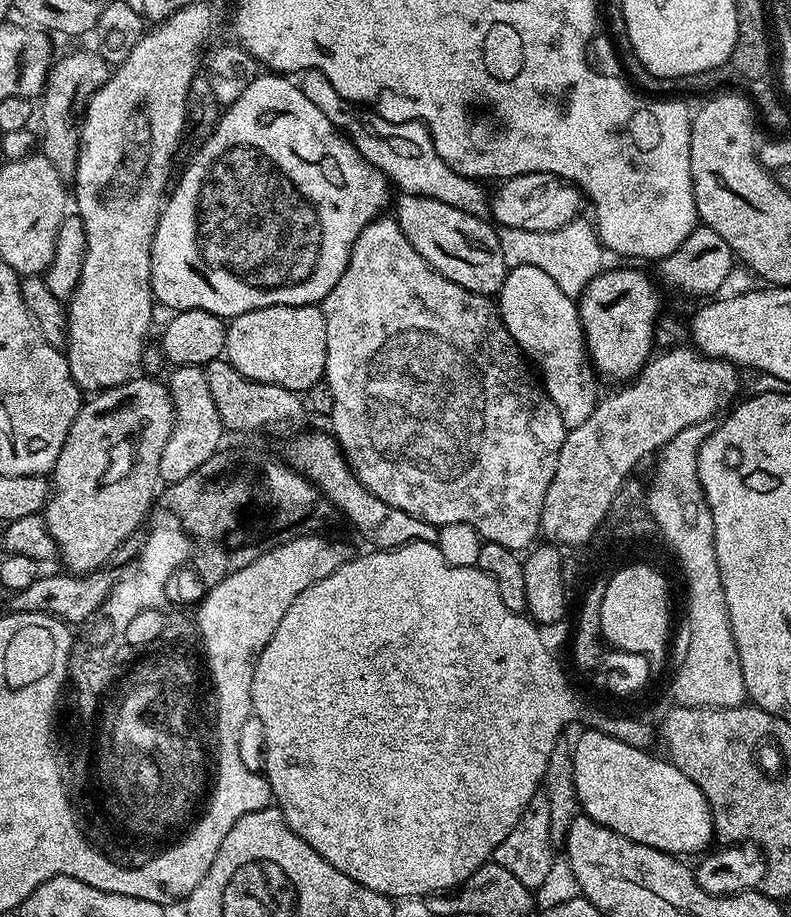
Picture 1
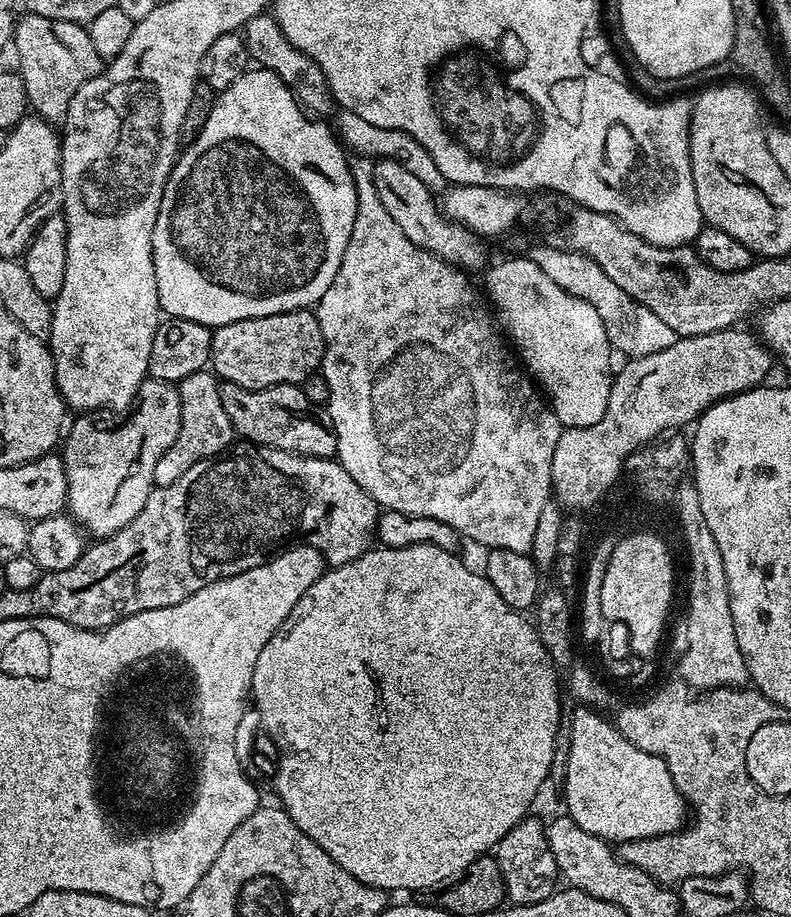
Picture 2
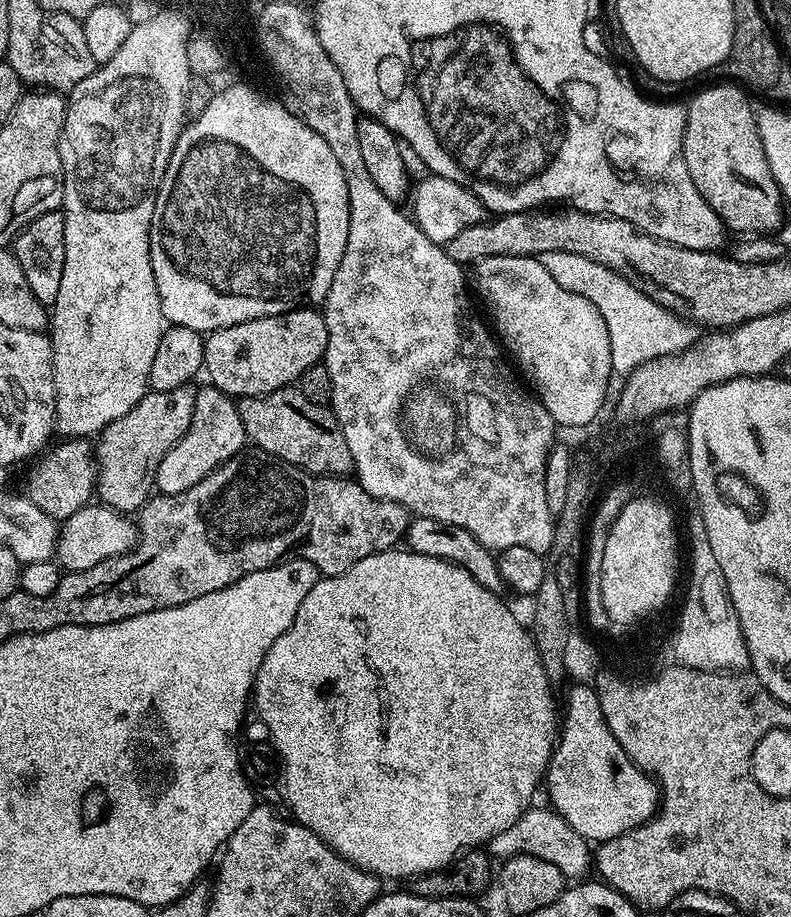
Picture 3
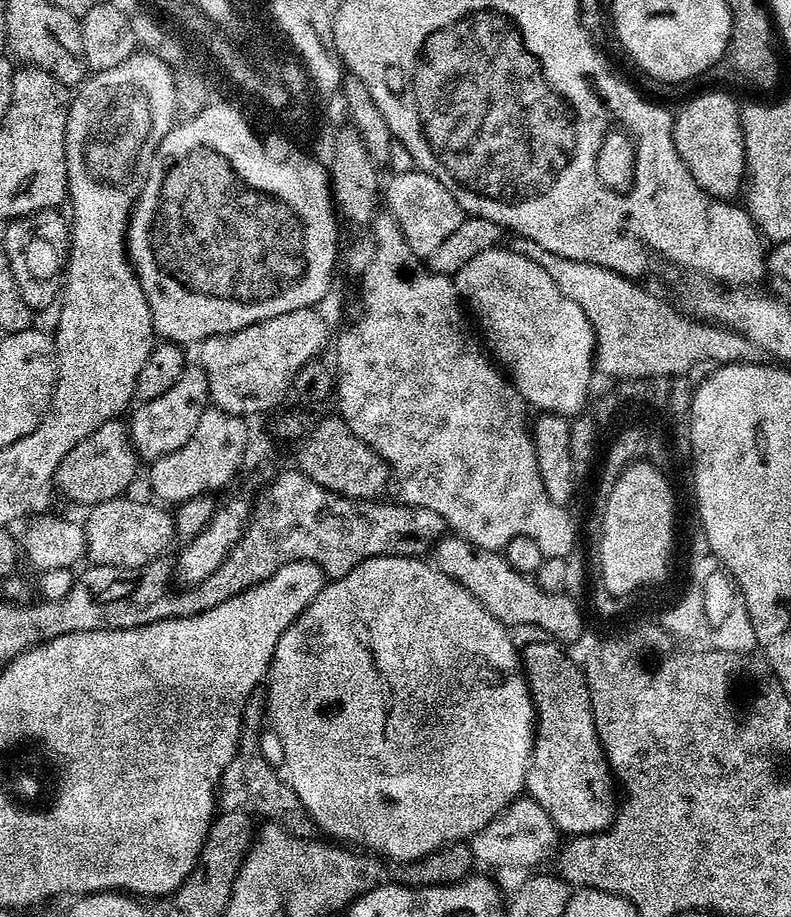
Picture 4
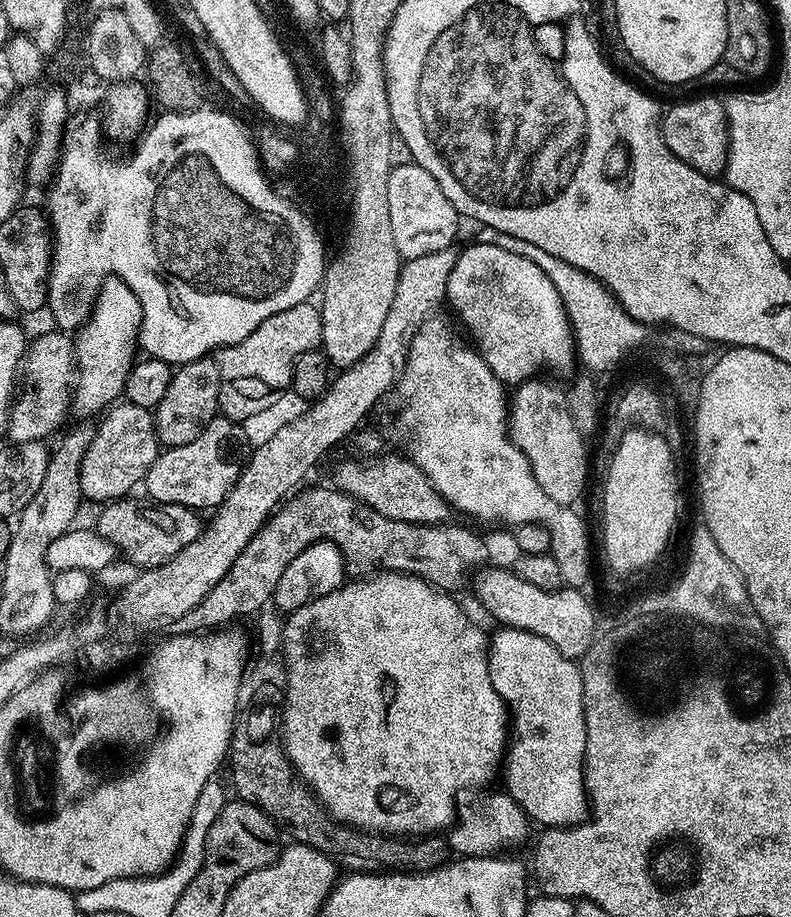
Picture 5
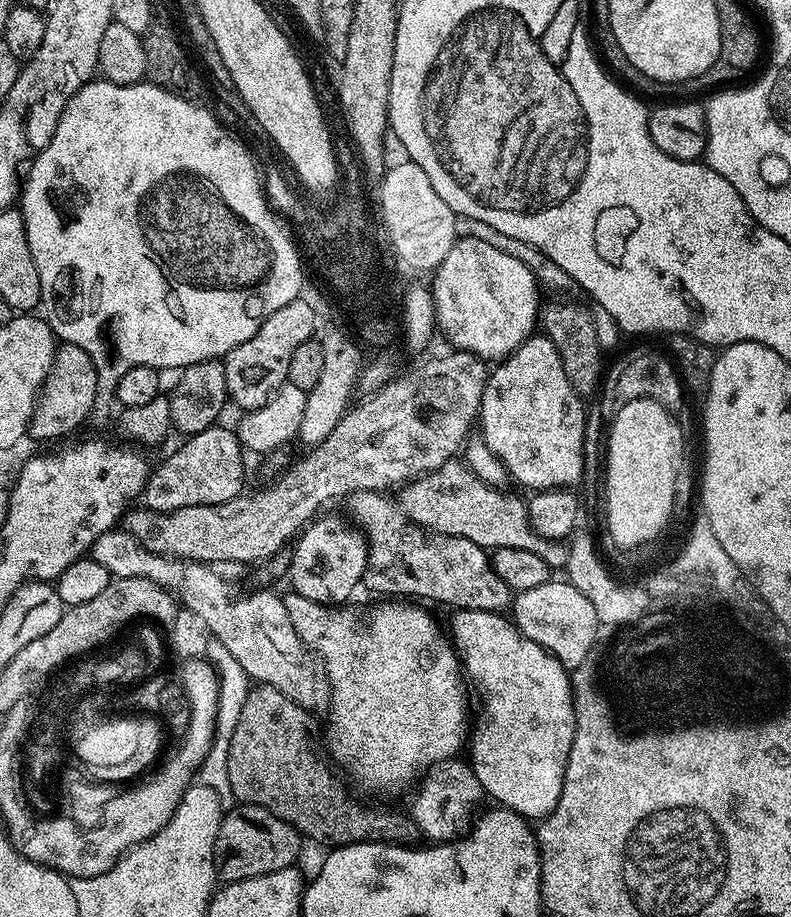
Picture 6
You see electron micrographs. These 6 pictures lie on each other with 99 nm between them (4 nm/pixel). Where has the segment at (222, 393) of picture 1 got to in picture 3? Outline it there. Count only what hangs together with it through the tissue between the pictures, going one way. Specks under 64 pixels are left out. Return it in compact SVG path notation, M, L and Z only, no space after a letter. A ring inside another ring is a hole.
M295 386L279 388L265 396L242 396L236 400L238 418L242 418L242 430L249 441L257 444L261 453L284 460L309 472L311 476L343 476L353 471L350 458L350 446L346 446L346 438L342 438L340 424L332 413L331 407L315 404L307 400Z

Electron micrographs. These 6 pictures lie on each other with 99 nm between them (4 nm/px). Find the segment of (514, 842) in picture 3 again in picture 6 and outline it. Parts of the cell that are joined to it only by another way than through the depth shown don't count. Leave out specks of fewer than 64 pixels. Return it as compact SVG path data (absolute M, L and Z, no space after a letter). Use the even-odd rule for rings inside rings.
M460 758L438 762L423 773L419 784L420 793L412 800L410 815L421 833L432 842L455 840L465 835L478 815L479 804L486 800L484 787L478 782L471 764Z

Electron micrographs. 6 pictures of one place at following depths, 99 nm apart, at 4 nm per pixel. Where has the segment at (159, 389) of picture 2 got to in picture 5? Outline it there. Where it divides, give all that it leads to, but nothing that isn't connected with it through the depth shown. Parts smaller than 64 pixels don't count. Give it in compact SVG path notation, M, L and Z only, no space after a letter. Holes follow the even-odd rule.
M203 356L179 365L170 378L170 387L162 397L162 402L154 410L156 436L165 449L186 446L193 438L198 438L208 423L218 415L220 407L220 379L218 362L211 356Z

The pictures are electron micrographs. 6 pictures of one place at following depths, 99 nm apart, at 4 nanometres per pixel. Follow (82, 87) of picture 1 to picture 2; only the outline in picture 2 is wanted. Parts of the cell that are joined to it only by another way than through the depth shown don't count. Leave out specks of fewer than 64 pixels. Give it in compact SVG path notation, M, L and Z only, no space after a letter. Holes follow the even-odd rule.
M24 14L21 17L21 20L19 17L14 24L14 49L16 48L16 60L20 63L18 65L20 77L22 82L26 82L26 94L31 111L53 126L63 125L74 94L78 94L78 90L82 90L82 86L86 86L90 78L104 71L106 60L95 50L91 34L85 25L31 14Z

